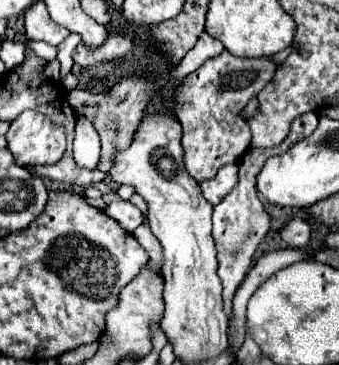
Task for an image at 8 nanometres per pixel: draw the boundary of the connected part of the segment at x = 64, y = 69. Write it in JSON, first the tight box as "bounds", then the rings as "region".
{"bounds":[56,34,80,84],"region":[[[70,34],[62,44],[58,44],[58,60],[60,60],[60,80],[56,80],[58,84],[62,84],[62,78],[70,72],[72,68],[72,52],[74,48],[80,44],[80,34]]]}

